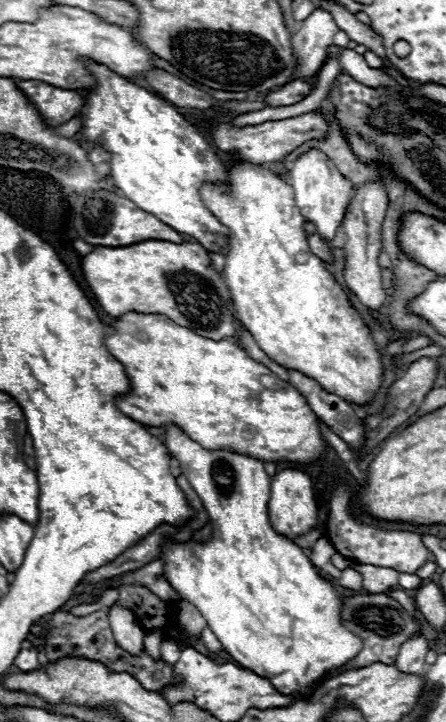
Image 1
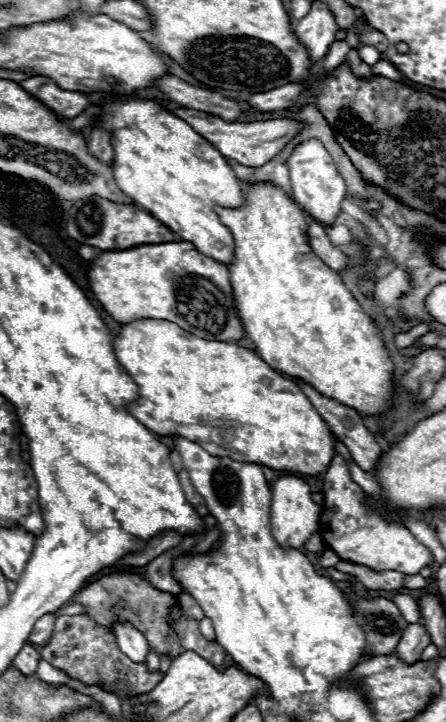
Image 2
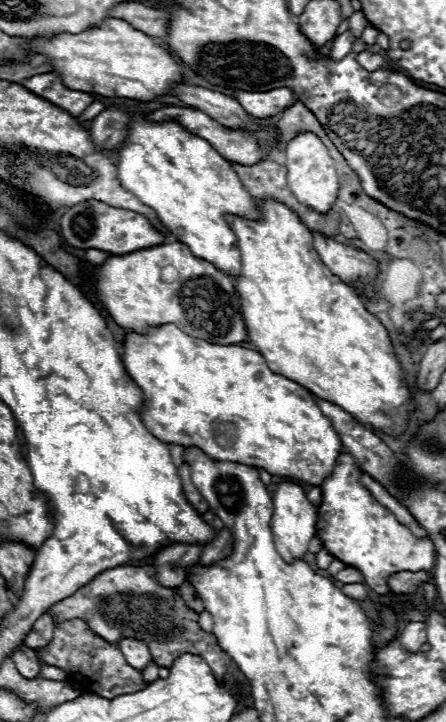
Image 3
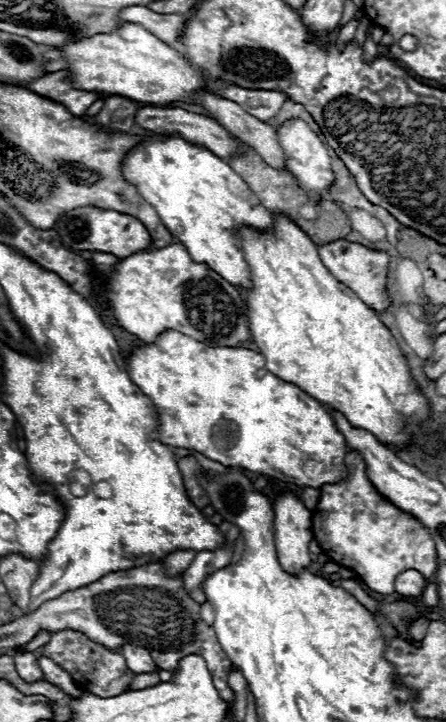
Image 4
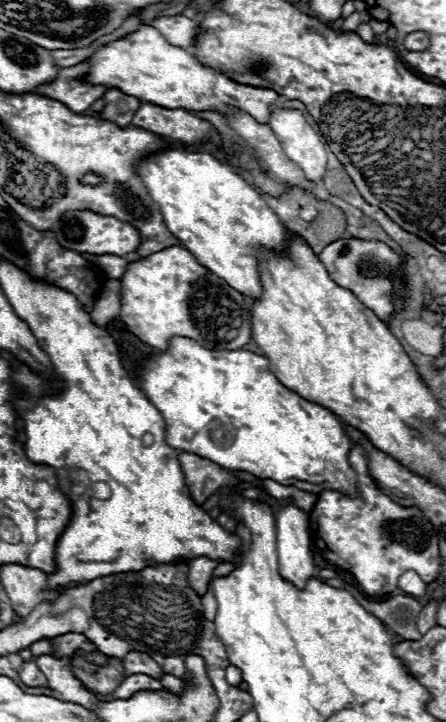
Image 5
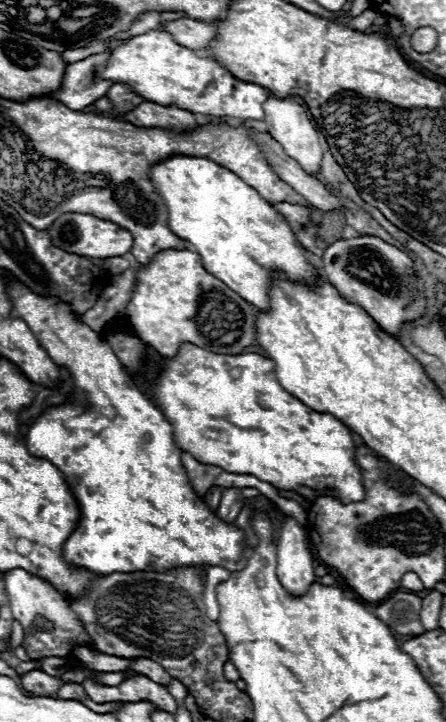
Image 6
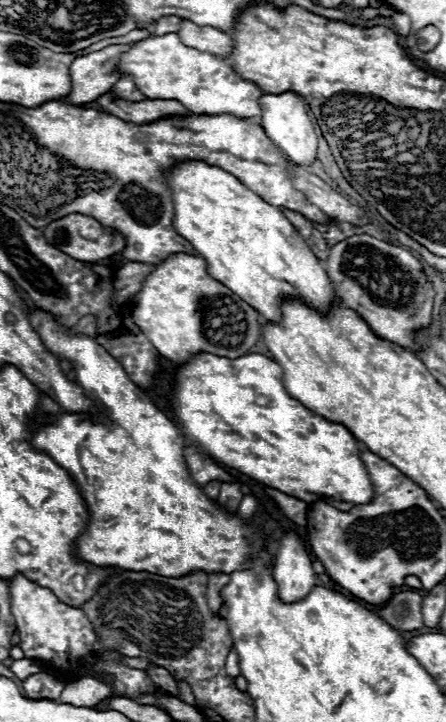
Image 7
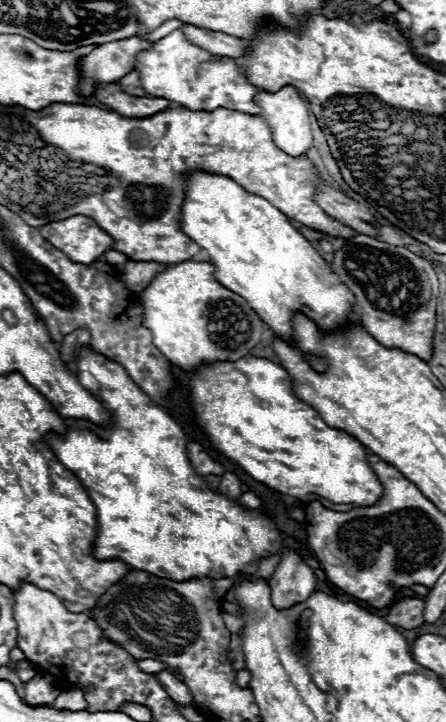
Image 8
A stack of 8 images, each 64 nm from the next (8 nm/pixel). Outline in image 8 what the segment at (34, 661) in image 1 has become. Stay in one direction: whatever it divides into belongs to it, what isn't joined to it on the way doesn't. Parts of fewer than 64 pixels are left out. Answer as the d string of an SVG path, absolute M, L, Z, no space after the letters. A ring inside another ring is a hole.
M36 674L28 684L24 684L24 688L26 688L24 702L28 706L52 706L56 696L60 694L54 682L50 682L50 678L40 674Z

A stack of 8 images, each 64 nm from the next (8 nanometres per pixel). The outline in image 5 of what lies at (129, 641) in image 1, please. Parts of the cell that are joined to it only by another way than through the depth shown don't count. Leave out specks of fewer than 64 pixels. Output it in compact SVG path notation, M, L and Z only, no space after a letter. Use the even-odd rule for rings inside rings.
M128 652L122 662L124 662L125 676L146 674L150 678L160 680L162 674L164 674L162 668L148 654L144 654L144 652Z

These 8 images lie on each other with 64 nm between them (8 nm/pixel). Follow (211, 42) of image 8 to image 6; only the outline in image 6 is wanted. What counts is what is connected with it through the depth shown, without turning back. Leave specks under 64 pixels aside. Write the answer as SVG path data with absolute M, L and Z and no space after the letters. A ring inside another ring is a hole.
M180 18L176 22L168 22L166 32L170 32L176 42L188 46L192 50L206 50L208 44L218 36L216 28L208 22L196 22L190 18Z

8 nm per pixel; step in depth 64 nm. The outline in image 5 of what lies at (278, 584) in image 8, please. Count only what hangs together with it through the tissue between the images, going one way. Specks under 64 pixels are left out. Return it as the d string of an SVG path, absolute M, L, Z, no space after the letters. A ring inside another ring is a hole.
M294 504L284 506L276 514L278 572L296 588L304 588L314 576L314 558L310 552L308 514Z

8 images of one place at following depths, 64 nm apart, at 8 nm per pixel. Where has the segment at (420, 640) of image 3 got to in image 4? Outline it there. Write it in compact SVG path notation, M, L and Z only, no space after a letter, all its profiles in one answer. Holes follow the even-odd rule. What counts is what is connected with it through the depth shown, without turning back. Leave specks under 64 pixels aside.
M426 616L418 618L418 620L412 624L410 634L412 634L416 640L422 640L422 638L424 638L424 634L426 634L426 630L428 630L428 624L430 624L430 620L428 620Z

